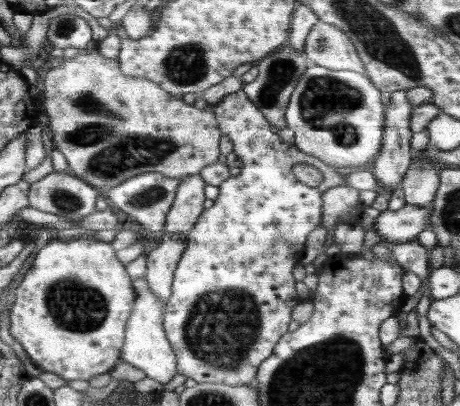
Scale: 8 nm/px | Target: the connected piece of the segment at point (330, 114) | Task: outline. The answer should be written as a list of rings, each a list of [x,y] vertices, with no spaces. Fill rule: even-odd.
[[[317,64],[305,68],[285,113],[287,127],[295,134],[294,145],[336,168],[375,162],[384,126],[380,93],[365,75],[353,71],[332,70]]]

